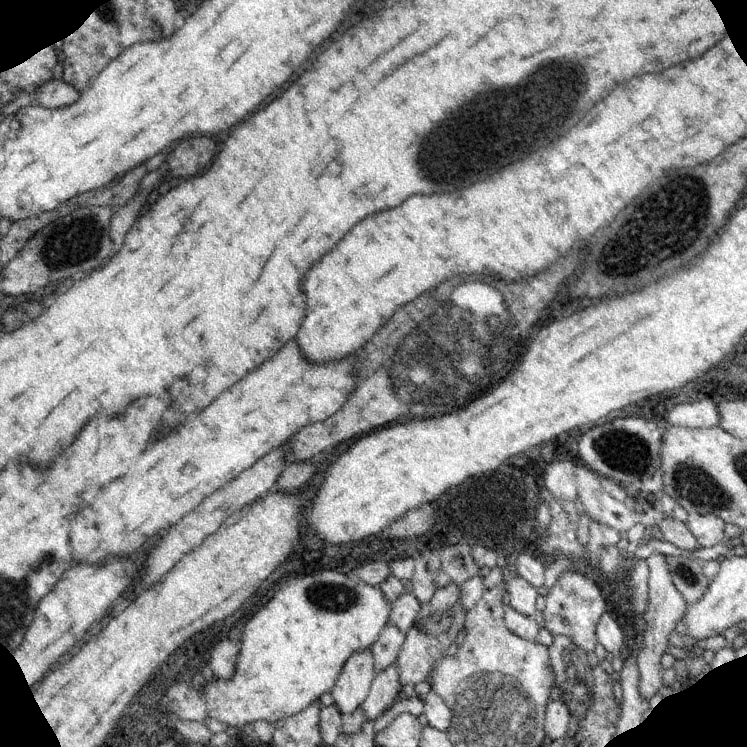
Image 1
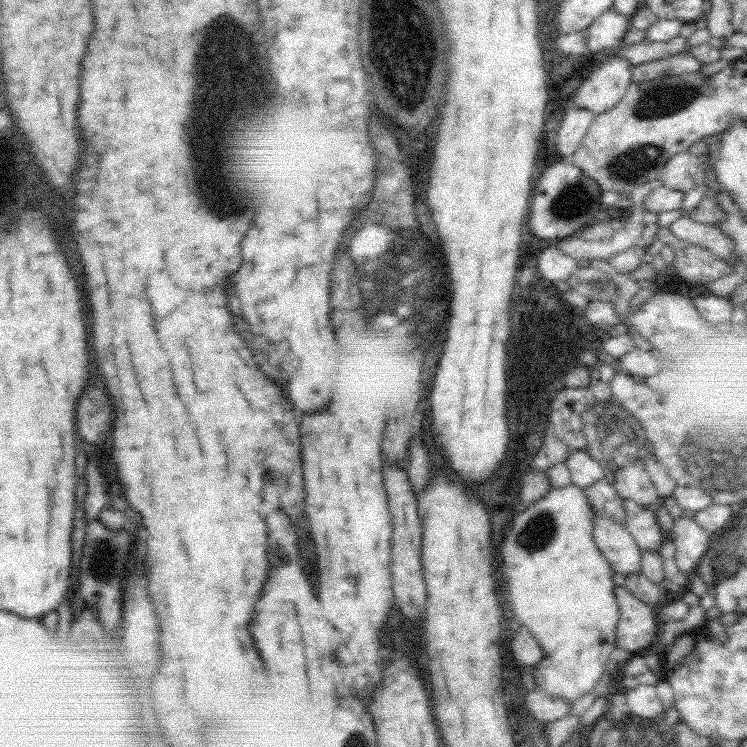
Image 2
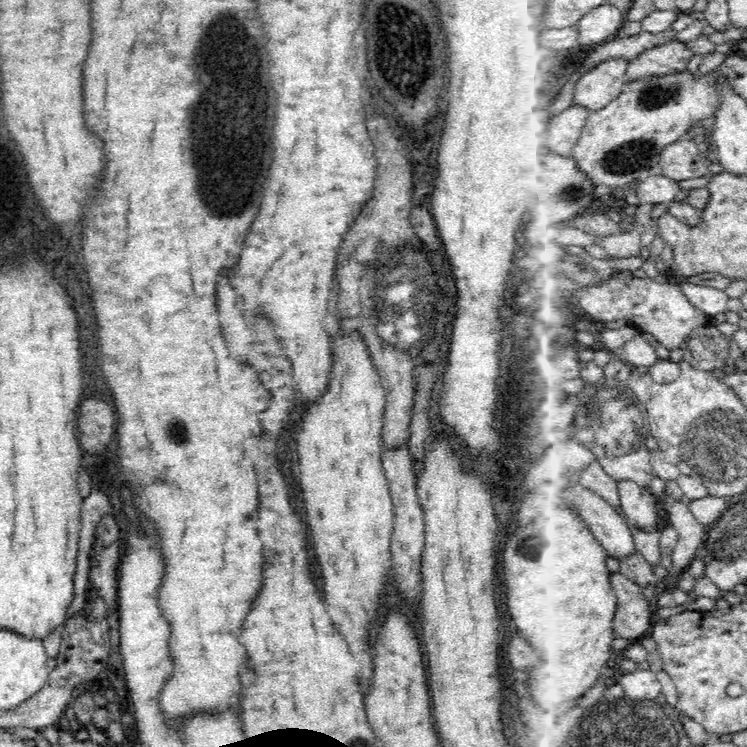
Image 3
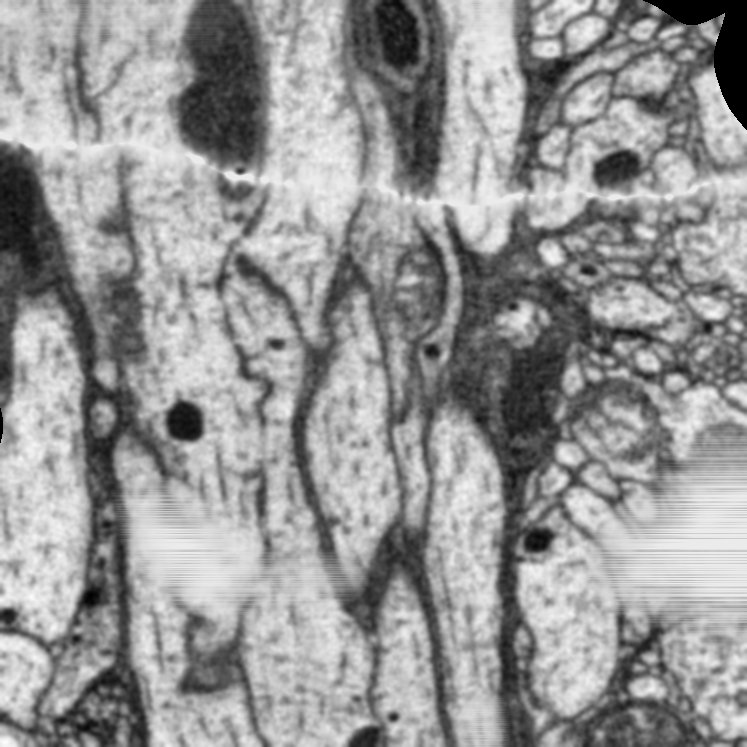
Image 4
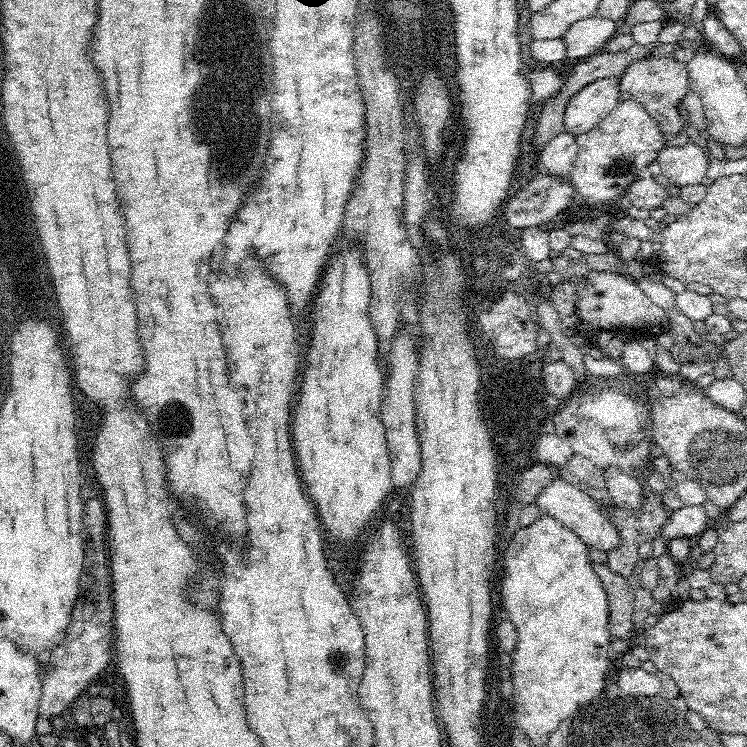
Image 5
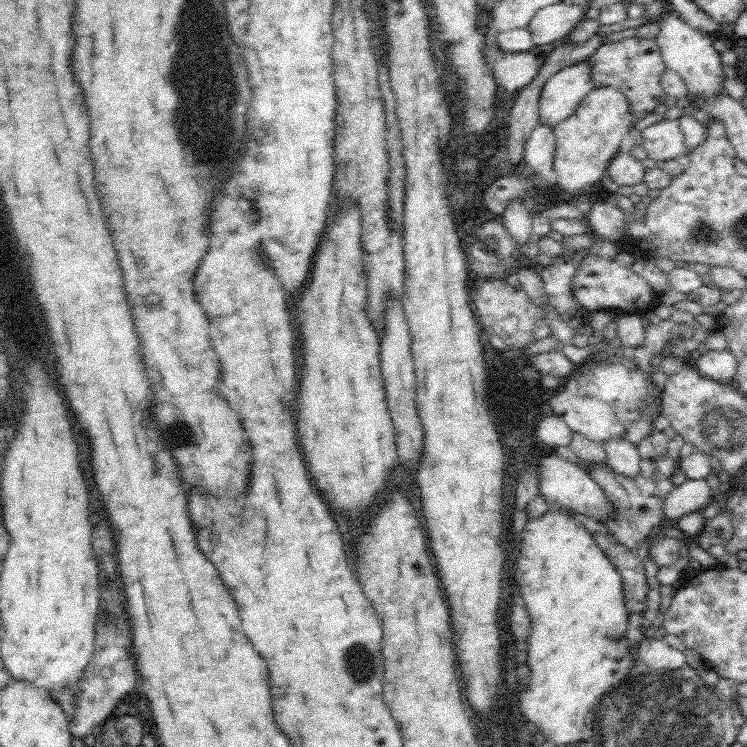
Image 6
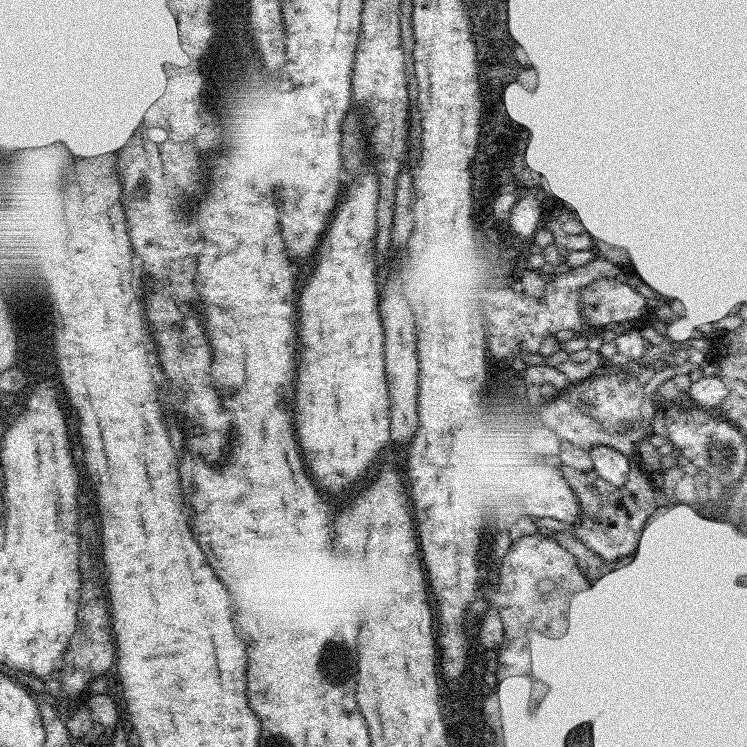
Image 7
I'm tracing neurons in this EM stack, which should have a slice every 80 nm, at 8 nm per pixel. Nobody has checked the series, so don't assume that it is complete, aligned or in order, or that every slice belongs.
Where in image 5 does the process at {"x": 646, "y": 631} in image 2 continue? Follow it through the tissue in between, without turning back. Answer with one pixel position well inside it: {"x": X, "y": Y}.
{"x": 621, "y": 596}

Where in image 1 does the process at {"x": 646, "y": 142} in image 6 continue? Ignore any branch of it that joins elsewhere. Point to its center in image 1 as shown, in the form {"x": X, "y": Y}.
{"x": 707, "y": 531}

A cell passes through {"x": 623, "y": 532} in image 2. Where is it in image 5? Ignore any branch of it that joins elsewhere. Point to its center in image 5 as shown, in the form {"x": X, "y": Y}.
{"x": 573, "y": 509}

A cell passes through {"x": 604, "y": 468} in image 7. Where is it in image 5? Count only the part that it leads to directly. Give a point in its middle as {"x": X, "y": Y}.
{"x": 625, "y": 491}

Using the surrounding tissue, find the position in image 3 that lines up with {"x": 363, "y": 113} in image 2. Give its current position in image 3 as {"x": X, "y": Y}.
{"x": 363, "y": 122}

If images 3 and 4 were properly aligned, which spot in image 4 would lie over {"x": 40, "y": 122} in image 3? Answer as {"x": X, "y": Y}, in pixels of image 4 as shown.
{"x": 31, "y": 113}

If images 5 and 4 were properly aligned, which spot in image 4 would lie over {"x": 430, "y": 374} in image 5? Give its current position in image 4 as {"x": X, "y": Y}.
{"x": 439, "y": 374}

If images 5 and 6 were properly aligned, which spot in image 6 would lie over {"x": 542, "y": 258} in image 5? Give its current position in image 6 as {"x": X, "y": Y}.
{"x": 532, "y": 245}

